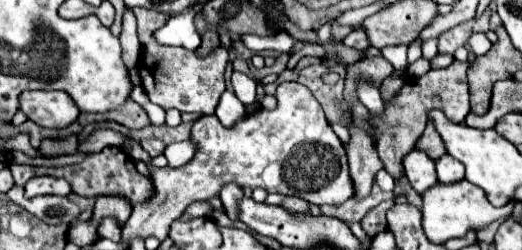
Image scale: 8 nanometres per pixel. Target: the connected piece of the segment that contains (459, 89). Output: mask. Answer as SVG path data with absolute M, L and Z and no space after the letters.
M453 61L449 67L445 69L431 69L429 73L425 73L419 79L407 77L403 89L399 91L399 95L393 99L391 107L385 109L381 119L369 117L371 123L377 127L377 153L379 159L383 161L385 169L399 179L401 171L403 171L403 157L411 151L411 147L415 147L417 139L423 135L425 125L427 125L427 117L429 111L439 109L445 113L445 117L451 123L463 123L463 119L469 113L469 91L467 91L467 69L469 63L467 61Z

